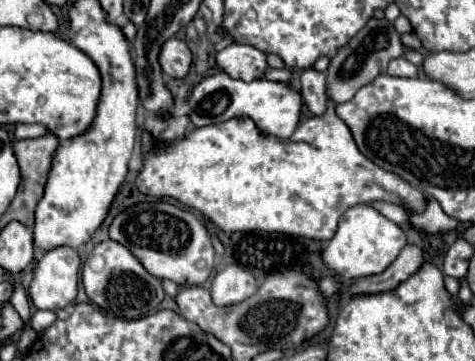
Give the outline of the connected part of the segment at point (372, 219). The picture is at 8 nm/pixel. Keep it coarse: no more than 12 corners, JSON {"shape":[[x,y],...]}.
{"shape":[[353,205],[321,251],[343,279],[375,275],[407,245],[371,205]]}

